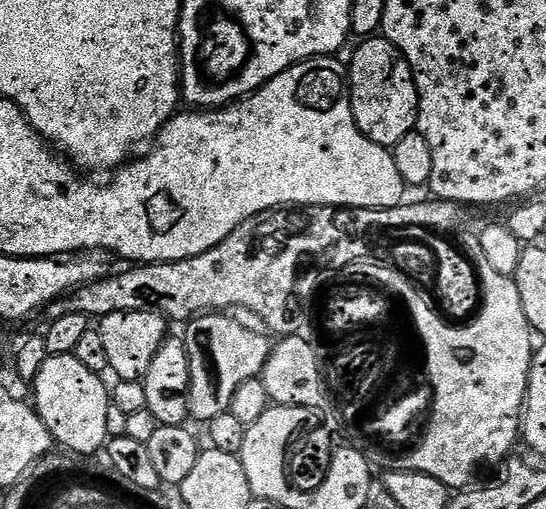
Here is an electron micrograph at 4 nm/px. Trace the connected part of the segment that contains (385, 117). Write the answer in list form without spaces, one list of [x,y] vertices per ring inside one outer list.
[[[366,38],[361,41],[358,53],[354,56],[354,68],[349,69],[350,104],[354,108],[354,120],[359,130],[370,140],[382,145],[385,140],[398,144],[404,134],[415,131],[418,122],[418,87],[414,81],[414,71],[410,63],[399,52],[392,41],[385,38]]]

